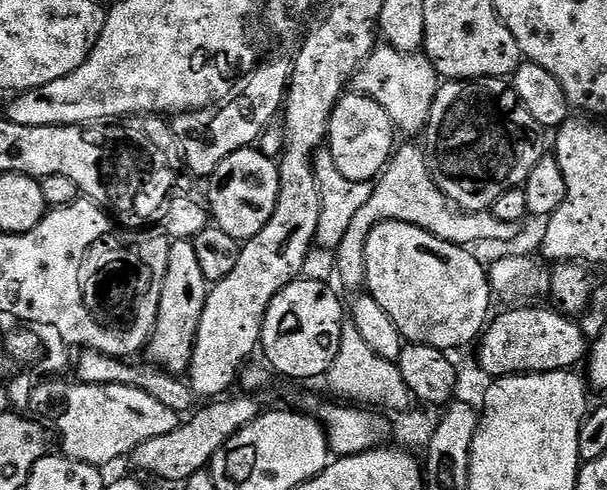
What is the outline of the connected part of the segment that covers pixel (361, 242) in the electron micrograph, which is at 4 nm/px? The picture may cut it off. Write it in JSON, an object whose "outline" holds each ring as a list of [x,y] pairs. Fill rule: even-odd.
{"outline":[[[417,145],[398,146],[385,171],[376,180],[369,201],[351,220],[343,240],[333,253],[337,275],[342,285],[352,293],[358,292],[366,281],[366,243],[371,230],[381,223],[390,222],[413,224],[440,240],[461,246],[474,240],[512,240],[533,227],[529,215],[523,222],[505,222],[499,221],[491,211],[456,210],[438,189],[424,148]]]}

